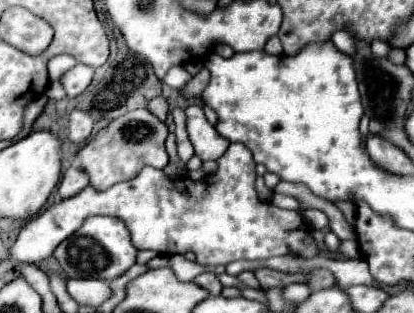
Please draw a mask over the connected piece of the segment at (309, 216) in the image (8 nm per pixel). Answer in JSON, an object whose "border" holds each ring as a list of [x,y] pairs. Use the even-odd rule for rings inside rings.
{"border":[[[306,209],[306,211],[302,211],[302,217],[304,217],[304,221],[312,229],[324,229],[324,227],[328,227],[328,217],[322,211],[318,211],[318,209]]]}

